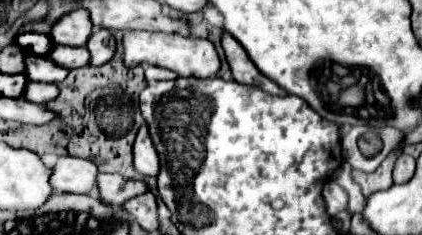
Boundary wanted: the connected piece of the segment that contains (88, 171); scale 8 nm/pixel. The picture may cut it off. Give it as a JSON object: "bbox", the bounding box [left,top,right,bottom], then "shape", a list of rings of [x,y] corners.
{"bbox":[52,157,98,193],"shape":[[[58,157],[56,165],[52,167],[52,189],[66,191],[66,193],[90,193],[94,187],[94,179],[98,169],[88,159],[78,157]]]}

